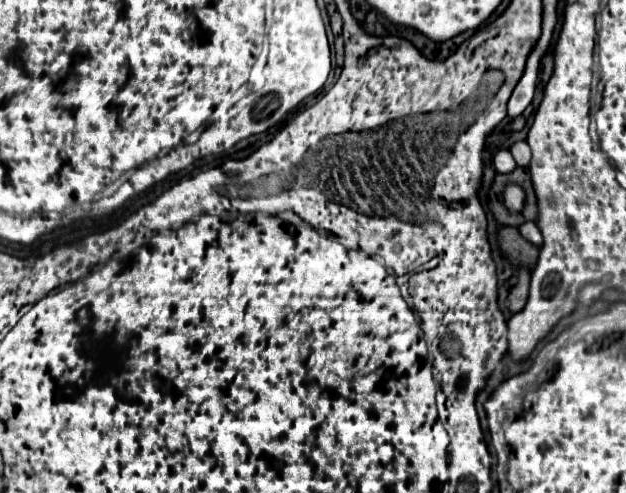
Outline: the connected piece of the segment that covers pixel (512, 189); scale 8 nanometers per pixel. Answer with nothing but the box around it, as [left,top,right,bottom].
[503,182,525,212]

